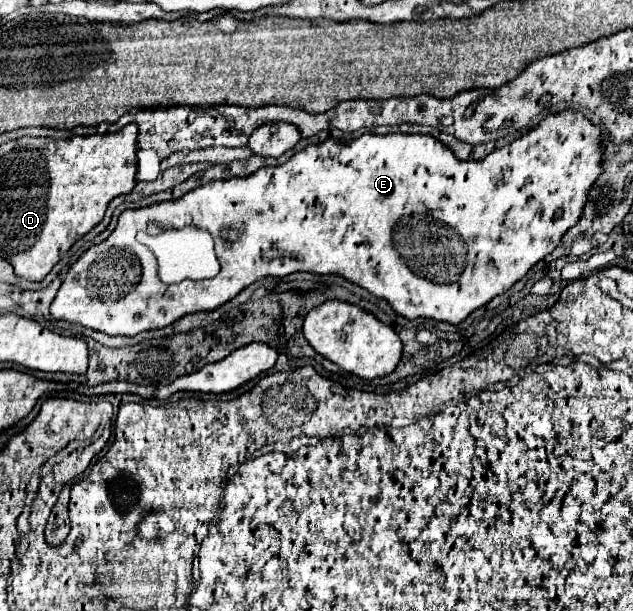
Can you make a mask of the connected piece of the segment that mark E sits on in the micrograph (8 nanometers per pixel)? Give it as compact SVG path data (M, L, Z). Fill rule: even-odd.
M565 109L561 113L549 113L535 129L521 135L513 143L509 143L501 149L495 149L493 153L489 153L481 161L459 161L451 153L451 149L447 149L439 139L435 139L431 135L403 135L403 133L371 135L371 133L367 133L367 135L361 135L361 137L353 139L351 143L343 143L343 141L337 141L337 139L327 139L319 145L305 147L303 151L295 153L283 165L261 167L259 171L255 171L249 177L243 177L243 179L233 177L233 179L227 179L227 181L207 183L203 187L197 187L197 189L185 193L183 197L179 197L175 201L155 203L155 205L149 205L149 207L123 211L119 215L119 223L117 223L115 231L109 235L109 239L103 241L101 245L95 245L89 251L85 251L75 261L75 265L71 265L65 281L61 283L61 289L55 297L55 301L51 303L51 315L55 319L65 319L65 321L71 321L71 323L79 323L83 327L89 327L89 329L95 329L95 331L101 331L101 333L107 333L107 335L129 335L131 337L131 335L137 335L141 331L167 327L167 325L175 323L177 319L181 319L183 315L189 315L189 313L213 311L213 309L221 307L223 303L231 301L239 291L243 291L245 287L249 287L257 279L285 277L285 275L295 273L295 271L309 271L309 273L317 273L317 275L327 275L327 273L341 275L347 281L357 283L359 287L367 289L375 297L385 299L399 315L403 315L407 319L431 317L435 321L447 321L447 323L459 325L469 313L487 305L495 295L501 295L507 289L511 289L535 263L545 259L557 247L561 237L579 221L579 217L583 213L583 207L585 207L585 201L589 197L589 189L593 187L593 183L601 175L601 169L603 169L601 131L599 131L597 125L593 125L589 119L585 119L583 113L573 111L573 109ZM185 225L203 227L213 235L217 259L221 263L221 271L213 279L201 279L201 281L185 279L181 283L163 285L163 281L157 275L155 257L147 257L145 247L135 239L135 235L139 231L161 233L165 229L181 229Z

